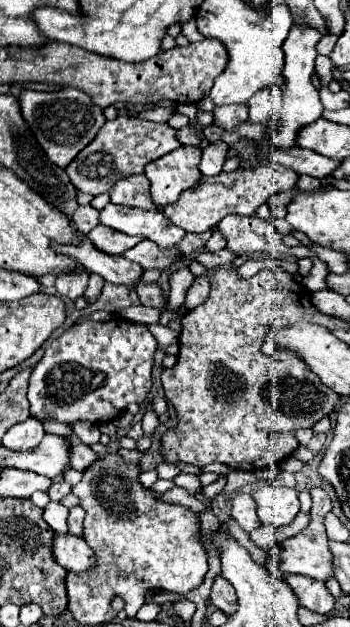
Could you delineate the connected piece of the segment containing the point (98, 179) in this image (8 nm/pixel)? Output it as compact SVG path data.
M117 117L113 121L107 121L97 137L67 165L67 175L71 177L73 185L91 195L107 193L119 179L143 173L143 167L159 159L161 155L173 151L179 147L179 141L175 137L175 129L171 129L167 123L153 123L139 117Z

